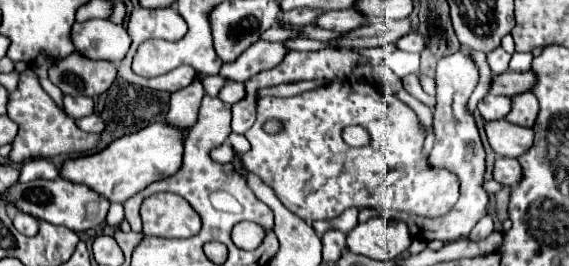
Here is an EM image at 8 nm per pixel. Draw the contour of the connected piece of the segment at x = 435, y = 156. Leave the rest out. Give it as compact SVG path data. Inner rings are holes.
M458 50L450 56L444 56L436 64L436 112L434 112L434 146L428 154L428 164L432 168L444 168L454 172L460 178L460 200L456 206L440 218L422 218L422 216L400 216L414 238L418 240L458 240L460 236L466 236L466 232L472 230L472 226L486 214L488 194L482 190L482 176L484 176L484 148L480 142L478 128L474 124L474 118L466 112L466 102L472 94L472 90L478 84L478 66L474 60Z

